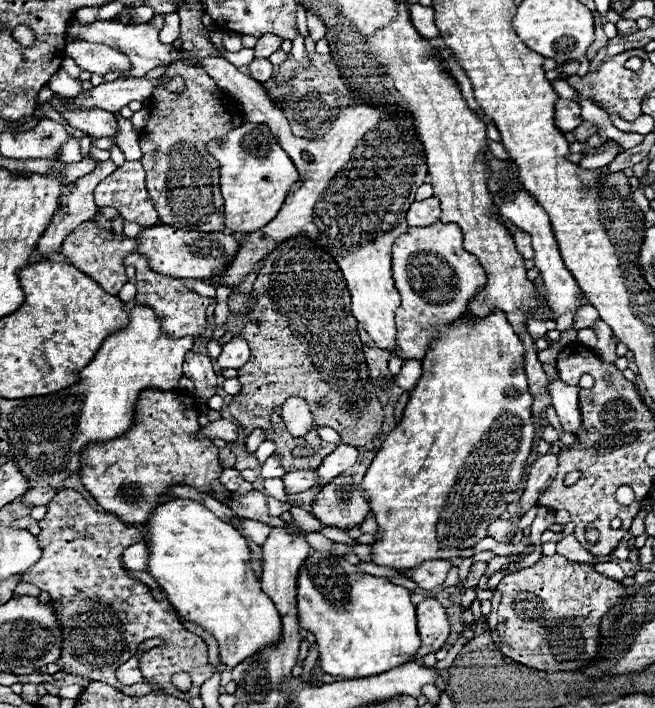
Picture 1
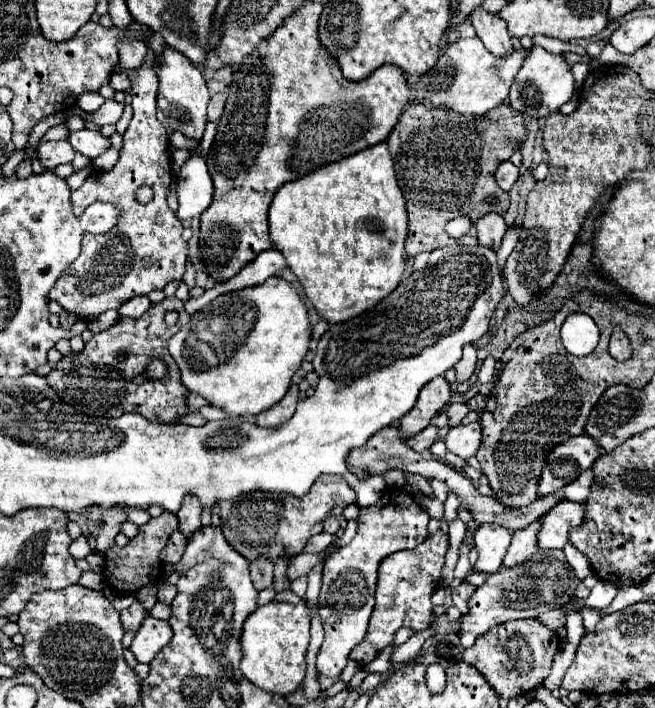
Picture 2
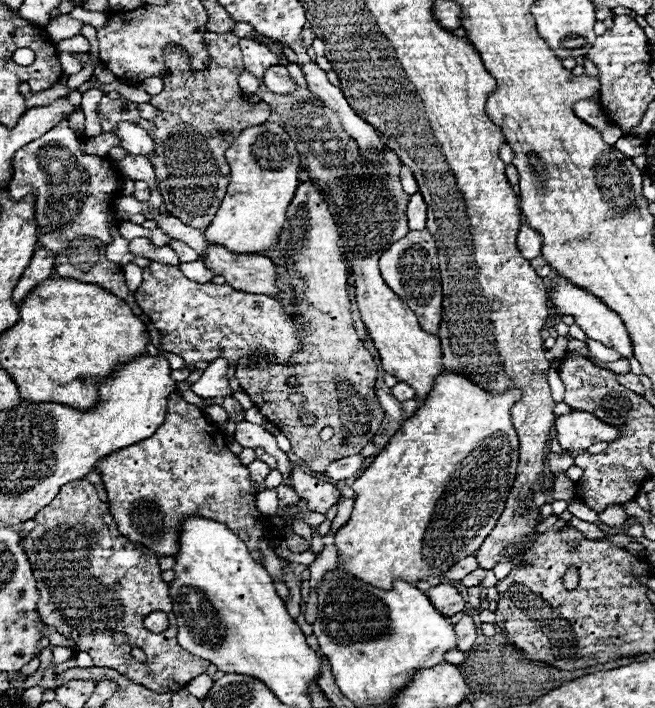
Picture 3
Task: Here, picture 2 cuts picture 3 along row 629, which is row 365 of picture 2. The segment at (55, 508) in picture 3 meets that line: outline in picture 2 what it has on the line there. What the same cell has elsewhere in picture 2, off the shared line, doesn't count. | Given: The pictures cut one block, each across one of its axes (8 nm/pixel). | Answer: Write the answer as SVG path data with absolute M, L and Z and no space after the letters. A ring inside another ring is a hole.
M164 298L158 304L150 304L150 308L140 318L118 318L110 328L94 334L80 352L66 354L58 360L56 368L46 376L50 388L78 412L88 416L108 416L118 418L126 412L138 412L148 420L156 422L174 422L180 416L188 414L186 408L186 388L180 382L180 370L172 356L168 354L168 340L176 334L190 316L184 310L184 302L178 298ZM178 310L180 320L174 326L164 322L164 312ZM152 358L162 358L168 364L168 374L162 380L146 380L144 384L136 384L134 376L146 368Z

